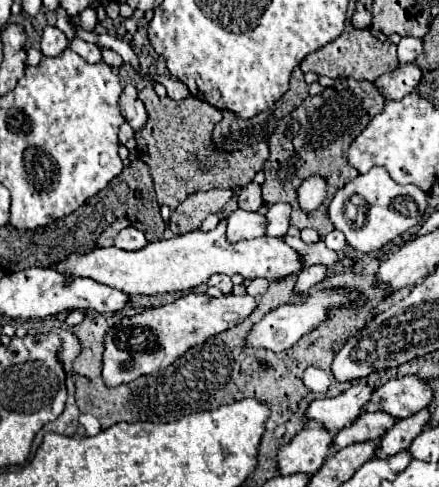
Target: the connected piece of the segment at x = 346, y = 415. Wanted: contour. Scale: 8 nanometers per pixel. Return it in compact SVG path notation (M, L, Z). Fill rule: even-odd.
M355 384L335 398L313 400L307 408L307 416L309 420L321 422L331 434L339 432L341 428L351 426L363 414L363 404L371 400L371 392L373 388L369 384Z

